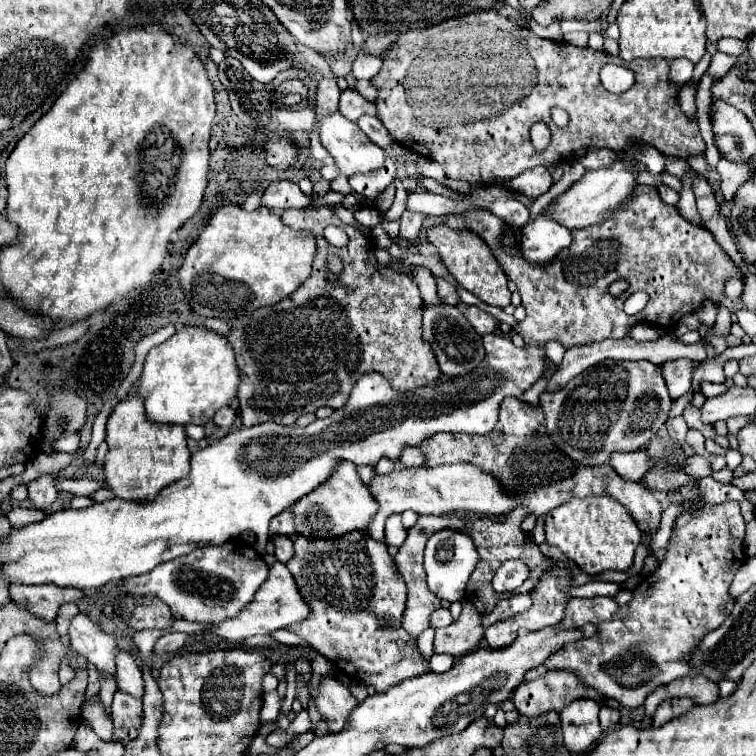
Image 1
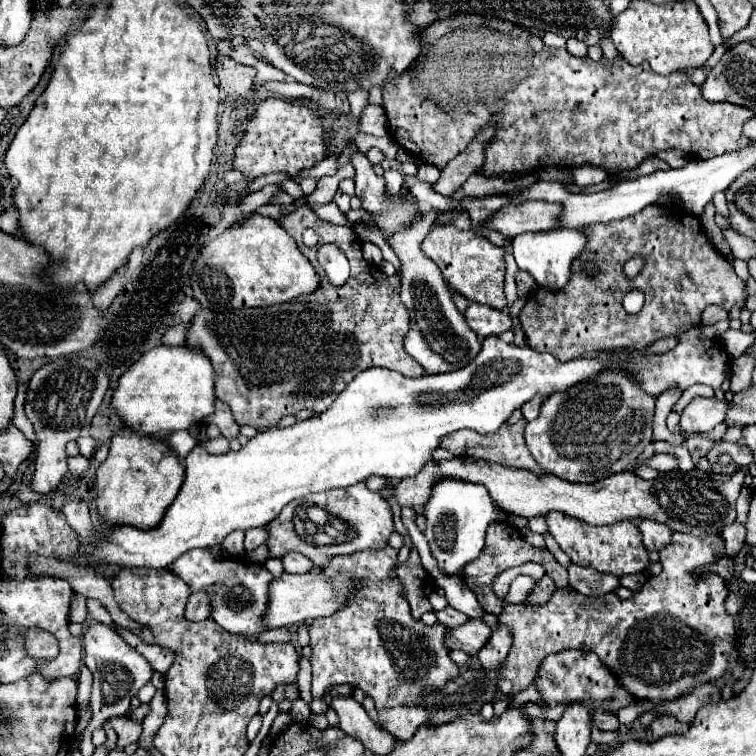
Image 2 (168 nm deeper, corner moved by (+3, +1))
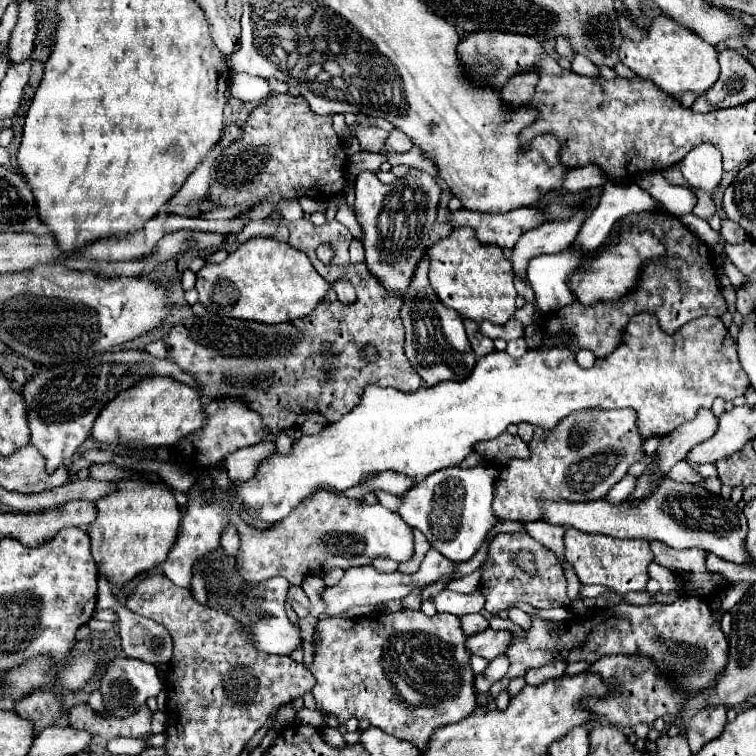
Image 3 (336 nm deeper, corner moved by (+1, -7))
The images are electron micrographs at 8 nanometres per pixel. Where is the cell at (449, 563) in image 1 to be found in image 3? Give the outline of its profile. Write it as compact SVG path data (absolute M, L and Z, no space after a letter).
M486 462L466 470L458 466L438 470L404 494L398 514L410 528L424 532L428 542L442 556L446 556L454 564L468 562L480 550L488 532L500 522L500 518L496 518L492 510L496 476L498 468Z

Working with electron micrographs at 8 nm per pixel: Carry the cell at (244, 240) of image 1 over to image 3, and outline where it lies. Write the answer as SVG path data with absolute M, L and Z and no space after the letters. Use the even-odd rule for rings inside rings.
M264 236L250 238L248 242L240 244L236 252L228 254L228 258L220 264L206 262L196 280L198 300L210 312L240 320L258 320L264 324L278 324L308 316L330 288L330 282L316 272L306 254L298 252L286 242ZM234 286L238 290L236 304Z

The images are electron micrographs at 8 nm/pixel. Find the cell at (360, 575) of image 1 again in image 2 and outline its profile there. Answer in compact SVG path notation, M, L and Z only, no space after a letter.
M388 546L380 552L336 556L328 564L326 572L352 572L362 578L363 588L354 595L348 608L326 618L316 618L310 624L312 698L324 698L326 690L340 684L360 688L374 700L378 724L398 740L410 740L418 726L430 718L420 698L426 692L444 688L446 682L460 674L460 666L450 658L450 648L446 646L448 628L438 622L426 626L422 620L410 616L398 578L388 576L396 554Z

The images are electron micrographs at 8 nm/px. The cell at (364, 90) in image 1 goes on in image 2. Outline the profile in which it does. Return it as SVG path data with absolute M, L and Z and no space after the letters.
M366 106L356 120L356 130L374 134L374 136L386 136L388 134L388 120L384 108L381 106Z

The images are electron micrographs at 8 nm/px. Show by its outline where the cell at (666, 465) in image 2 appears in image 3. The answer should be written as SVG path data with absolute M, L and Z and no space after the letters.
M686 460L678 462L666 476L672 478L672 480L678 480L678 482L690 482L690 484L700 484L700 482L702 482L702 476L698 476L698 474L690 468L690 464L688 464Z

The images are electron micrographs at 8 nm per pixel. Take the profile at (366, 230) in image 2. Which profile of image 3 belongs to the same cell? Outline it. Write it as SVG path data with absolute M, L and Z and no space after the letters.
M348 204L340 206L338 212L336 212L336 220L342 222L342 224L352 232L352 236L354 236L356 240L362 240L362 228L358 228L358 220L356 220L356 216L354 216L354 208L352 208L352 206L348 206Z

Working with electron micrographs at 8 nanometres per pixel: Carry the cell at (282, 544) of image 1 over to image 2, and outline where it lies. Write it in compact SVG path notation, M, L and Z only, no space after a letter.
M290 552L288 556L284 556L282 564L284 564L284 570L288 574L306 574L306 572L310 572L314 568L314 564L306 556L302 556L298 552Z

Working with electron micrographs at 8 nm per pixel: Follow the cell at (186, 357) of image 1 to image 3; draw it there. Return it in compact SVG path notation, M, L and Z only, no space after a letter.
M152 376L150 380L142 378L134 388L128 388L106 404L94 422L92 438L100 444L160 448L174 446L184 436L202 428L202 424L206 424L206 412L200 392L194 392L188 384L170 380L170 376Z

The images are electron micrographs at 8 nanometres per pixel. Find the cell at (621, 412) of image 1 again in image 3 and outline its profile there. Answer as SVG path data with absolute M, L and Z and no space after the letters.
M592 408L590 412L572 412L572 416L566 416L560 420L552 430L536 428L534 436L528 444L530 458L528 460L512 460L504 472L500 474L500 482L494 490L494 514L502 520L540 520L542 510L538 506L538 500L572 500L572 502L584 502L584 500L598 500L604 498L614 484L618 484L628 468L642 458L644 454L644 438L638 432L638 416L632 408L626 410L598 410Z

